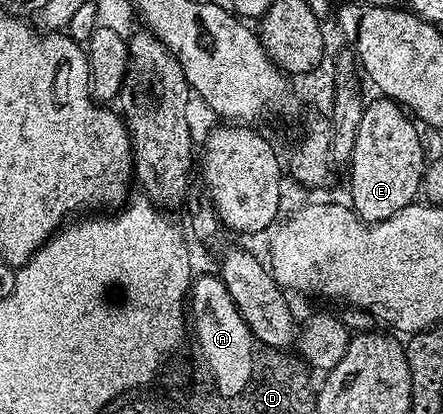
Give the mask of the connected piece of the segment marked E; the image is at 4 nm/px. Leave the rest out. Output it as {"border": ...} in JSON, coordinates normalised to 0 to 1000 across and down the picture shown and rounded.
{"border":[[[849,234],[842,249],[833,246],[824,256],[790,386],[790,498],[819,539],[837,543],[871,534],[871,524],[889,524],[889,514],[923,500],[950,469],[962,382],[937,304],[941,300],[926,285],[923,271],[889,239]]]}

